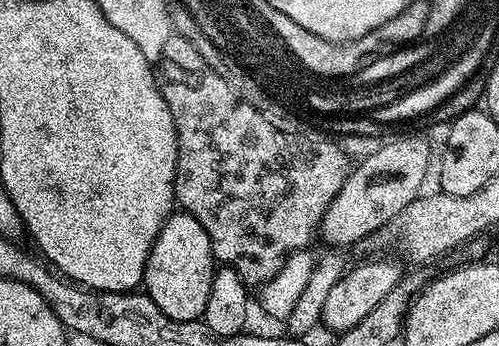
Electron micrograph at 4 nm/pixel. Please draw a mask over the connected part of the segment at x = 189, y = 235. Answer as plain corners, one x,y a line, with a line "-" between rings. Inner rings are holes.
176,210
165,220
162,230
156,236
152,249
148,252
148,261
144,267
143,291
171,320
200,320
206,310
206,298
210,298
212,273
214,271
214,257
210,238
206,230
202,230
202,222
194,218
189,212

